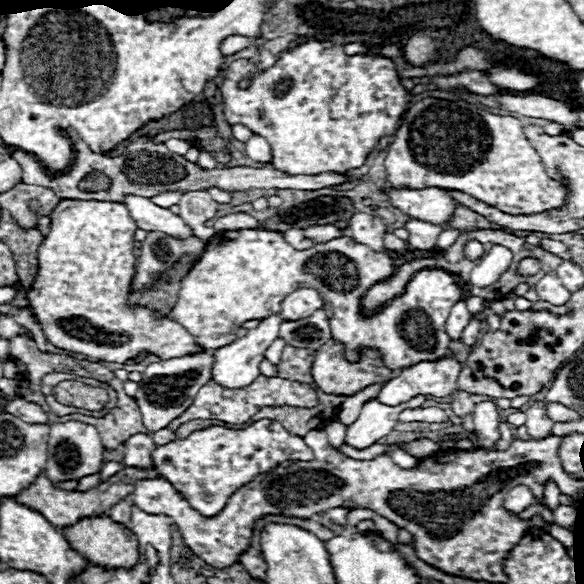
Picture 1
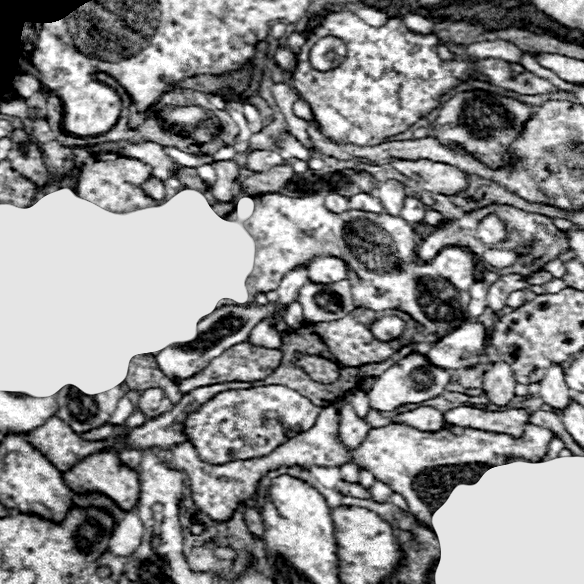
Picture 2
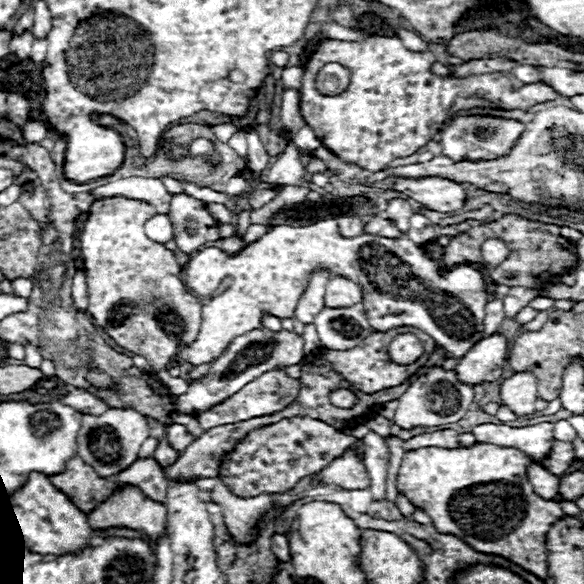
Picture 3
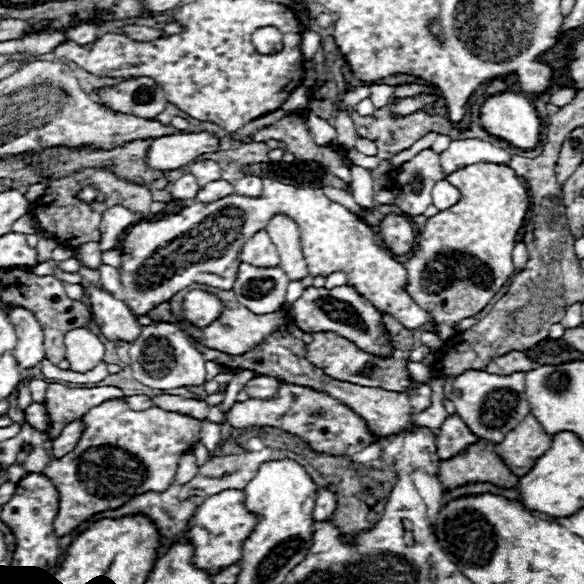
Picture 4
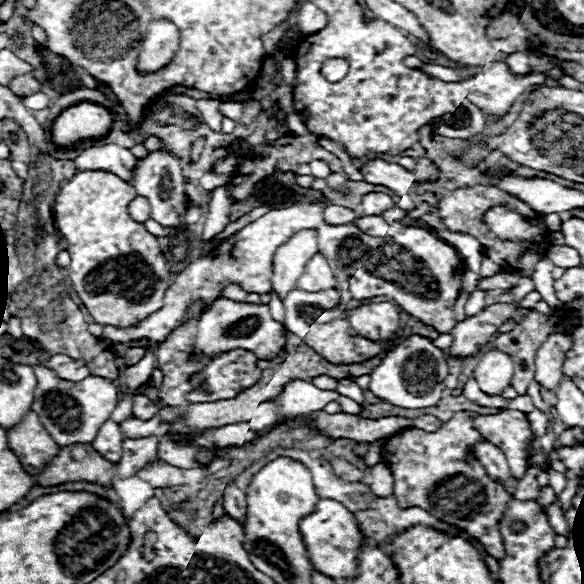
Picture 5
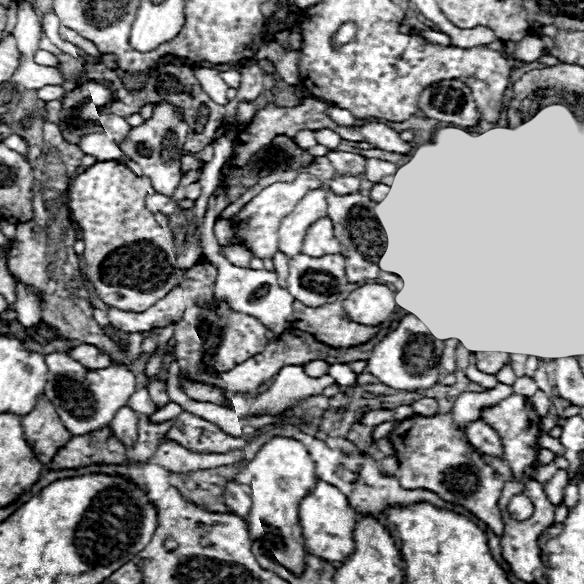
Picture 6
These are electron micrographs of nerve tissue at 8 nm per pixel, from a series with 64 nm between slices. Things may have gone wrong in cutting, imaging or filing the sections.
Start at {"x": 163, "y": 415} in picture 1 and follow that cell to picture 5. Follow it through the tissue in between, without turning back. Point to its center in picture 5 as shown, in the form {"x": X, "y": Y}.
{"x": 227, "y": 327}

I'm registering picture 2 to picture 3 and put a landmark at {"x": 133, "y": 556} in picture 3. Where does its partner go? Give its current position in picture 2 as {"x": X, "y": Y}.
{"x": 102, "y": 514}

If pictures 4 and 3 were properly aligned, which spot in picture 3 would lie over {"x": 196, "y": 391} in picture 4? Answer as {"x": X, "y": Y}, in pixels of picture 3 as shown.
{"x": 405, "y": 428}

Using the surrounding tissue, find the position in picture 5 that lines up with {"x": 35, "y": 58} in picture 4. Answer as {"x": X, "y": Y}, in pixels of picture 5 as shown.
{"x": 568, "y": 91}

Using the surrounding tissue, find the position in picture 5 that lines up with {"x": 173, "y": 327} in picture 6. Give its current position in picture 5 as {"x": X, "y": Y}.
{"x": 160, "y": 338}

